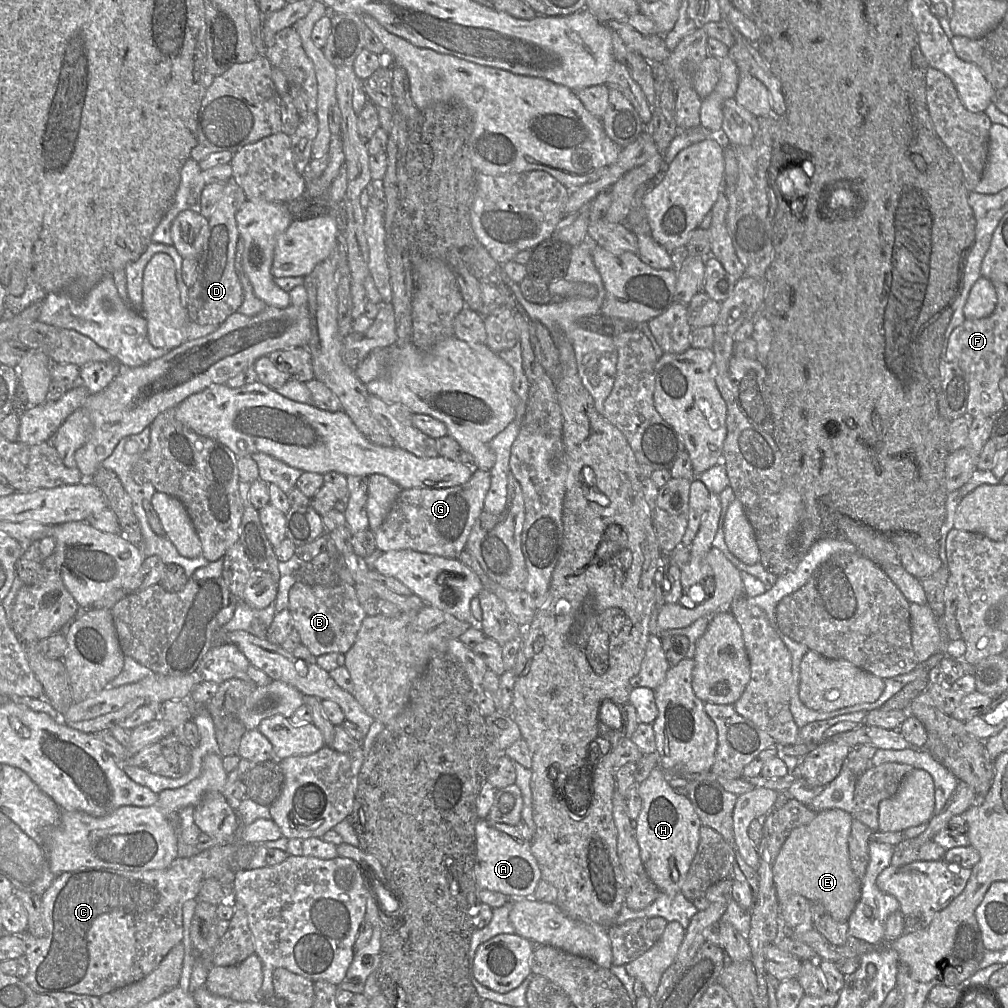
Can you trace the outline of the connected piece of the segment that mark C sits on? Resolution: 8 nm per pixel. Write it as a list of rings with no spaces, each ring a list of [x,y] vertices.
[[[227,842],[190,857],[177,857],[164,869],[80,869],[56,876],[41,900],[45,935],[34,937],[27,932],[22,934],[29,971],[21,979],[40,995],[69,992],[98,998],[139,981],[159,965],[172,947],[183,940],[182,908],[185,902],[196,899],[202,882],[209,878],[218,880],[231,867],[236,871],[244,870],[256,847],[249,843],[239,845]]]

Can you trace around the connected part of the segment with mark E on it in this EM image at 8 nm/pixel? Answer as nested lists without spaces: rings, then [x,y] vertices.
[[[827,809],[818,812],[809,824],[791,832],[773,864],[773,879],[780,904],[790,895],[799,894],[811,902],[823,905],[834,920],[847,921],[860,900],[863,881],[857,878],[850,866],[848,840],[852,820],[852,815],[842,809]]]

